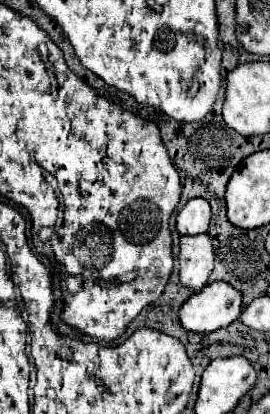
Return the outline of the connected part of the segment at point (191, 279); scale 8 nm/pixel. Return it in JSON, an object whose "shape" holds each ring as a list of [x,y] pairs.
{"shape":[[[207,232],[197,236],[181,236],[179,276],[183,286],[195,292],[207,286],[209,274],[213,270],[213,262],[215,262],[215,254]]]}

